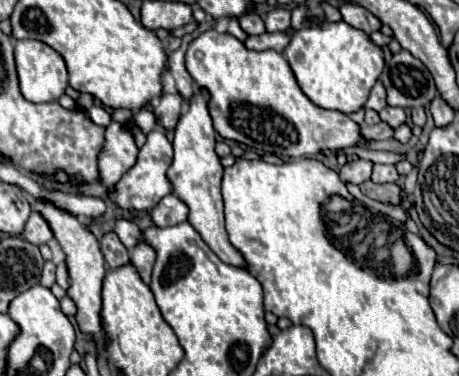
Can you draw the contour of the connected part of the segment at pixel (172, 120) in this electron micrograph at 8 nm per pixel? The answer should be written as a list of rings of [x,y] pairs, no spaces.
[[[166,93],[166,95],[162,95],[160,103],[154,107],[154,115],[156,115],[158,123],[164,129],[174,129],[176,127],[176,119],[180,117],[182,103],[184,103],[184,99],[182,99],[180,93]]]

